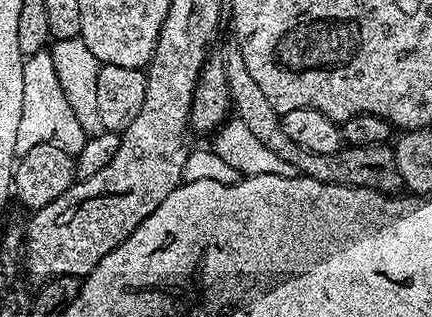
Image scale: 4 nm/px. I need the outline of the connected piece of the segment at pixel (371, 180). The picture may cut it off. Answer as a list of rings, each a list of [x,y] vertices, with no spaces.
[[[234,42],[222,49],[224,69],[226,70],[226,84],[232,99],[231,111],[235,119],[246,122],[246,126],[257,138],[264,143],[274,154],[286,162],[294,165],[301,176],[309,176],[323,184],[341,184],[351,188],[369,188],[375,192],[396,194],[403,187],[402,178],[396,169],[393,149],[388,144],[375,144],[374,146],[342,146],[334,154],[314,154],[310,150],[302,150],[292,138],[286,135],[280,125],[281,113],[270,106],[266,94],[258,87],[258,81],[250,75],[246,66],[246,58],[242,58],[242,50]]]

